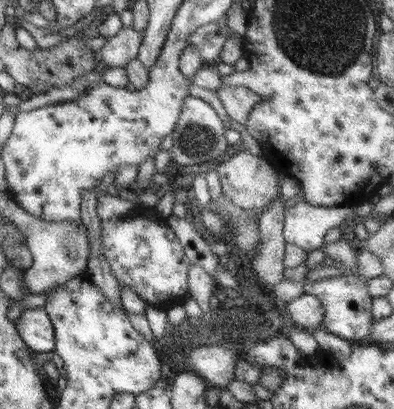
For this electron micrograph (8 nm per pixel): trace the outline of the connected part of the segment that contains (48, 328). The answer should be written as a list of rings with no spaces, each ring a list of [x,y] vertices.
[[[43,308],[25,309],[16,321],[20,338],[34,353],[52,352],[56,345],[55,331]]]

